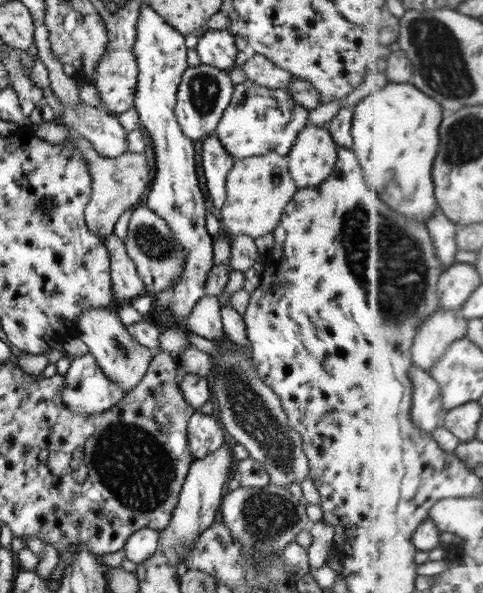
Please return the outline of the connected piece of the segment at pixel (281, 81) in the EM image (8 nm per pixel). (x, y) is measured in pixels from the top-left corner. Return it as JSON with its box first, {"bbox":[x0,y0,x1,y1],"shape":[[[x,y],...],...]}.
{"bbox":[243,53,294,89],"shape":[[[251,53],[243,68],[247,79],[266,88],[286,89],[294,77],[291,72],[276,66],[269,58],[258,53]]]}

